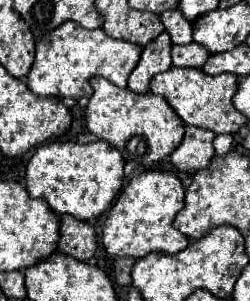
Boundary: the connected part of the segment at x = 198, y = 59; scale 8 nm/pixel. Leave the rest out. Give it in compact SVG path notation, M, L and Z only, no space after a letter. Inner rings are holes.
M190 42L186 46L172 46L172 62L174 66L182 68L202 68L208 60L210 52L204 50L204 46Z

